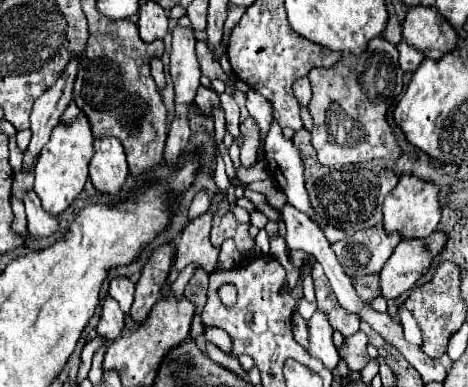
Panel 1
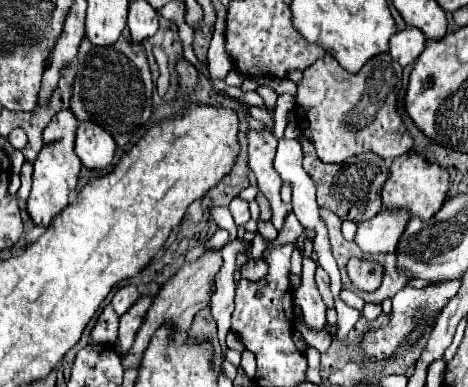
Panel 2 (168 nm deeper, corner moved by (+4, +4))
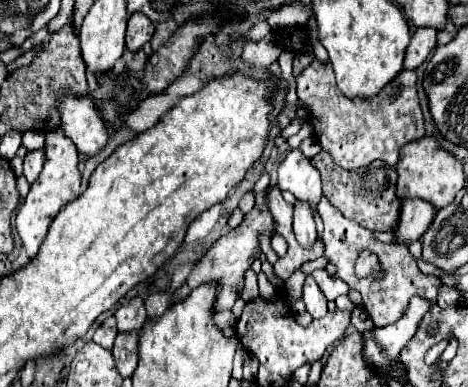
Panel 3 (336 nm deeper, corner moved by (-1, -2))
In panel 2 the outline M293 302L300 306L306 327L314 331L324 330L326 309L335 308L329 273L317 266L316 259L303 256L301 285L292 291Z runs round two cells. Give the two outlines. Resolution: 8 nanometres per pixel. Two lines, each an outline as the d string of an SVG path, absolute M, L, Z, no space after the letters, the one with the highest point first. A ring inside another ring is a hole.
M303 256L301 285L293 290L292 294L294 304L300 306L300 315L303 316L306 327L310 330L322 331L327 322L327 307L315 282L316 269L316 259Z
M317 266L315 271L315 282L327 309L335 308L334 297L333 293L331 292L329 273L327 273L326 270L320 266Z

